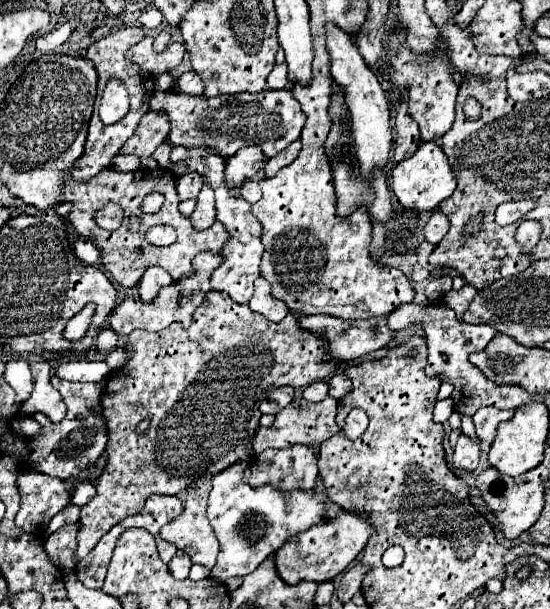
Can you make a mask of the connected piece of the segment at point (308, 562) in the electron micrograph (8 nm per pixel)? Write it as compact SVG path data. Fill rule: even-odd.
M341 512L337 518L327 520L325 524L313 526L307 532L291 538L275 554L277 574L281 576L281 580L285 580L285 584L291 584L291 586L295 586L303 580L311 580L311 582L317 582L317 584L333 580L337 574L347 570L347 566L365 548L369 534L373 534L373 528L365 518L361 518L357 514Z

